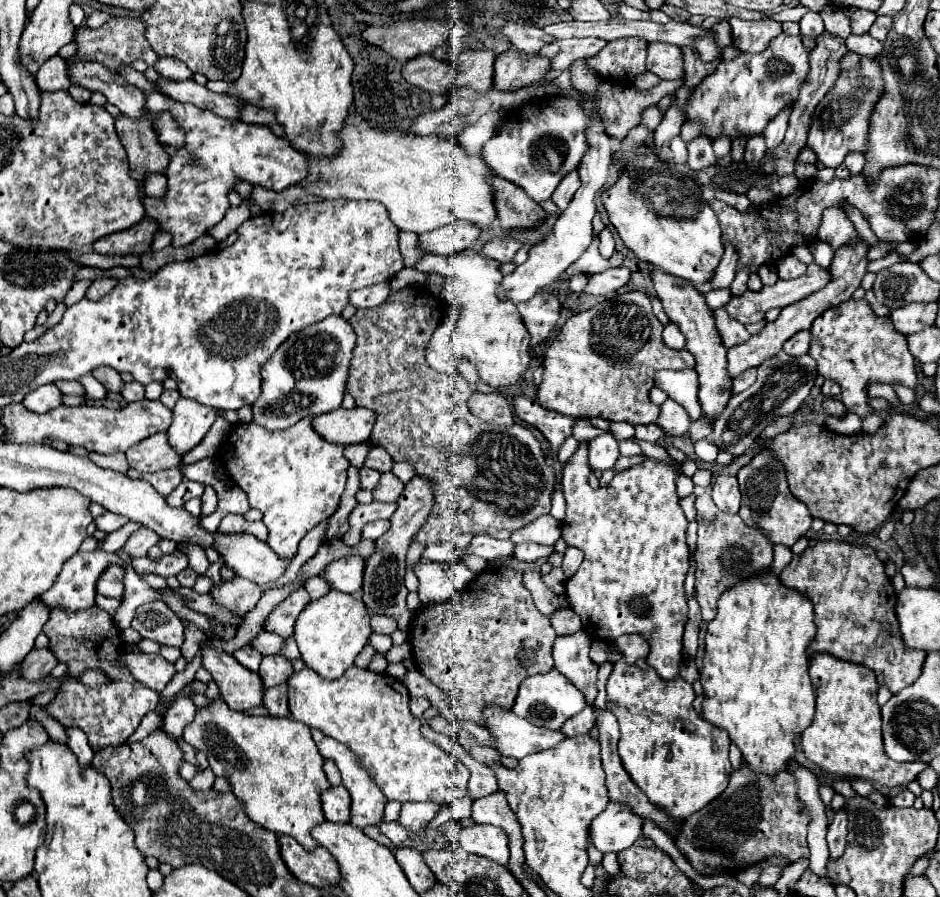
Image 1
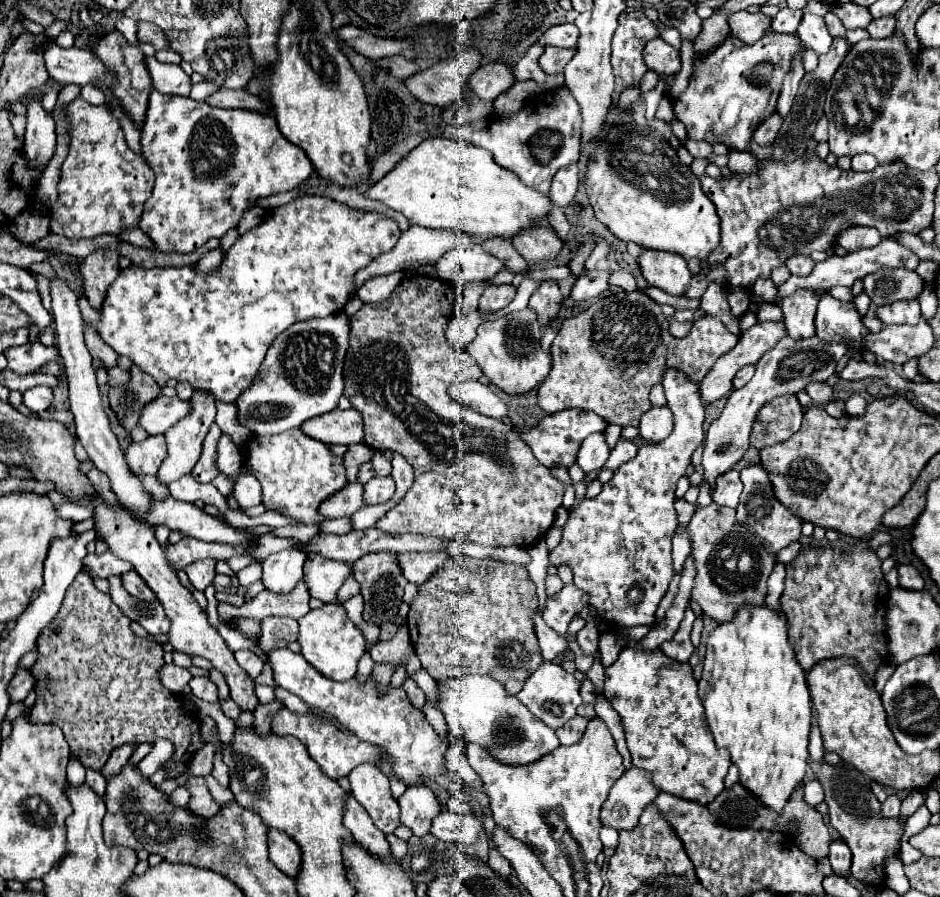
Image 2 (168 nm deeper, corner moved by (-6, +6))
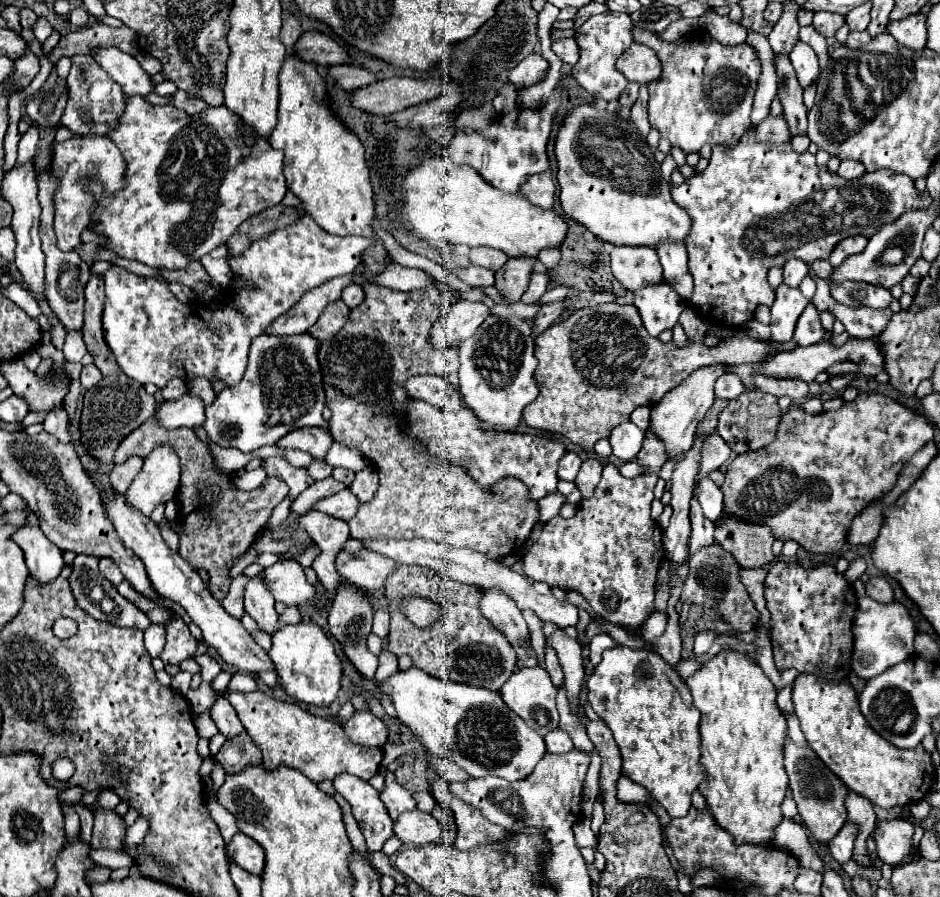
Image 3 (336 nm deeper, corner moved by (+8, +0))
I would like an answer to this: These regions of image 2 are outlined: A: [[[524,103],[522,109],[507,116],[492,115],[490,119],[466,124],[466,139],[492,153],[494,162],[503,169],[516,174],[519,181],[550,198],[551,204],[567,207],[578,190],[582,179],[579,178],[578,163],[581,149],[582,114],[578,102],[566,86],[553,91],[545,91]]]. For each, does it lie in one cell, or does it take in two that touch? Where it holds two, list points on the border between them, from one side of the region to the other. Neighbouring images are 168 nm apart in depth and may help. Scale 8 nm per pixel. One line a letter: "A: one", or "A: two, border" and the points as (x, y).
A: two, border (575, 164), (570, 163), (562, 166), (551, 177), (547, 196)

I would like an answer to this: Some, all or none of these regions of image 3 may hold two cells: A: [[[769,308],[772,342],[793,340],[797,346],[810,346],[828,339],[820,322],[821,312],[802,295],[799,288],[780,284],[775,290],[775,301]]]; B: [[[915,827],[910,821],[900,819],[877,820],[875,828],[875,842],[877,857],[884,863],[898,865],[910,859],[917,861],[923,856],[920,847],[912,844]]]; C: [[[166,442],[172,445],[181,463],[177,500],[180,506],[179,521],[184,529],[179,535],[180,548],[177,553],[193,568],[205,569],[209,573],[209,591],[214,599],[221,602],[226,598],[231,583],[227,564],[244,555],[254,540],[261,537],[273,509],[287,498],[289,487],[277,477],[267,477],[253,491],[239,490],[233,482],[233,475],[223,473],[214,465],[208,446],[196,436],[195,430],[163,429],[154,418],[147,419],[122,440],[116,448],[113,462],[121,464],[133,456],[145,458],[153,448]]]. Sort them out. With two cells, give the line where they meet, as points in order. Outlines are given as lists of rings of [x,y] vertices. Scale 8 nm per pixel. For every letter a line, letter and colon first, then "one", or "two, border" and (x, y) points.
A: two, border (809, 302), (795, 322), (793, 339)
B: one
C: one

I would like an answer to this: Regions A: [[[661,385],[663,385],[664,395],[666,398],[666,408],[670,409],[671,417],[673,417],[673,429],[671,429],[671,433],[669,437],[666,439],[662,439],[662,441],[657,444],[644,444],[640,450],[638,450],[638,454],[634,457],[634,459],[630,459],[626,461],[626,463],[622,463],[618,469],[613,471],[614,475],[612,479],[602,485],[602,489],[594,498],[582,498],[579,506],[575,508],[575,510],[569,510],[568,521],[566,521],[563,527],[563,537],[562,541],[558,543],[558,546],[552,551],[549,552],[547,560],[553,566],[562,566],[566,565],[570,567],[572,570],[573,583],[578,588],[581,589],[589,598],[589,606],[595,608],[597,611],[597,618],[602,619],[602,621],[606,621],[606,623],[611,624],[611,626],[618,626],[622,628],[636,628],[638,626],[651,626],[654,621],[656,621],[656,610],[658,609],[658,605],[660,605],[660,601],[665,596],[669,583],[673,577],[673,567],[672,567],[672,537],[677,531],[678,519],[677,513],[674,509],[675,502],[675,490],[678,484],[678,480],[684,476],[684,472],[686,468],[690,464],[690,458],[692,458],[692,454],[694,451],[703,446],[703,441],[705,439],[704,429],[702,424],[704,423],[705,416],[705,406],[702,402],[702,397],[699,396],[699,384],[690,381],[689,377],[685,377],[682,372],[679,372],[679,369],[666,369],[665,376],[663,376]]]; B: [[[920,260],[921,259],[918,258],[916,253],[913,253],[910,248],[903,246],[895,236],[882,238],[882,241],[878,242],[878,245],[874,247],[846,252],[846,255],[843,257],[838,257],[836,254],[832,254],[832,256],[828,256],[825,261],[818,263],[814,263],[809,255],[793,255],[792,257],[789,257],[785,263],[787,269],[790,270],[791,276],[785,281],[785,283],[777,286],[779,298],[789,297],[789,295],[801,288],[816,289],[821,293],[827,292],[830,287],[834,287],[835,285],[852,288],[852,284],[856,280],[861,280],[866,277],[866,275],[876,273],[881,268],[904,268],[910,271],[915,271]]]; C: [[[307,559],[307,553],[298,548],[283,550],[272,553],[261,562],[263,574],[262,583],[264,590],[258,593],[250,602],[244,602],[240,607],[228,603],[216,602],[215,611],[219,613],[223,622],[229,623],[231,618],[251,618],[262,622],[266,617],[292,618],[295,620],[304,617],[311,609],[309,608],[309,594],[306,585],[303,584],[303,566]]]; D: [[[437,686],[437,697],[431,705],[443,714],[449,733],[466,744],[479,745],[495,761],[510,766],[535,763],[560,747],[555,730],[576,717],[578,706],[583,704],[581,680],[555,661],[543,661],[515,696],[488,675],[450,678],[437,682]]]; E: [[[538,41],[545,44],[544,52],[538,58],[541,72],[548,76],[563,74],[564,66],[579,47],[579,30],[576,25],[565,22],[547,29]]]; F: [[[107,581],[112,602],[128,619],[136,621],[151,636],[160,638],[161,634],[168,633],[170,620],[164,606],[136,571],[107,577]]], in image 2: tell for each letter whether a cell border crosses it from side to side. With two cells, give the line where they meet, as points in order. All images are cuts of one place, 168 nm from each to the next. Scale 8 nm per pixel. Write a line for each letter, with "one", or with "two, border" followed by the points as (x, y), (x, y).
A: one
B: two, border (815, 263), (808, 275), (791, 275)
C: two, border (302, 580), (287, 593), (275, 593), (264, 590)
D: two, border (515, 695), (535, 716), (554, 730)
E: two, border (545, 46), (551, 44), (575, 50)
F: two, border (121, 576), (122, 584), (133, 596), (146, 600), (156, 600)

